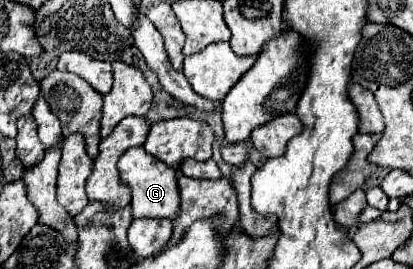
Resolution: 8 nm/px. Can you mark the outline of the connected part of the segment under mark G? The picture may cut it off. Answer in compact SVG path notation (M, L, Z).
M130 147L118 161L120 179L132 191L132 217L152 217L152 219L174 219L180 209L180 195L176 187L176 171L164 165L154 155L148 155L144 147Z

